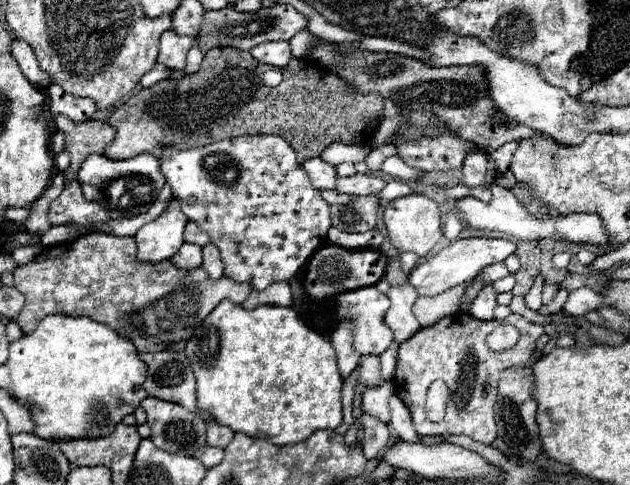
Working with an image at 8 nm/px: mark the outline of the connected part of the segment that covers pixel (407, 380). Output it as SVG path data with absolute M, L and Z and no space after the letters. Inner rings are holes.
M455 313L449 317L443 317L439 323L431 327L419 329L411 339L403 341L399 347L399 359L395 369L395 393L405 401L405 405L411 411L415 431L419 435L437 435L437 433L449 433L449 435L467 435L473 441L491 445L497 427L495 427L495 397L497 397L497 381L501 371L513 365L525 365L535 349L537 339L543 335L543 327L537 323L531 323L523 319L521 315L509 315L505 321L479 321L465 313ZM499 325L513 325L519 329L519 343L505 351L493 351L487 347L485 337ZM433 381L445 381L449 387L449 401L447 401L447 413L441 423L427 421L425 415L425 395Z

